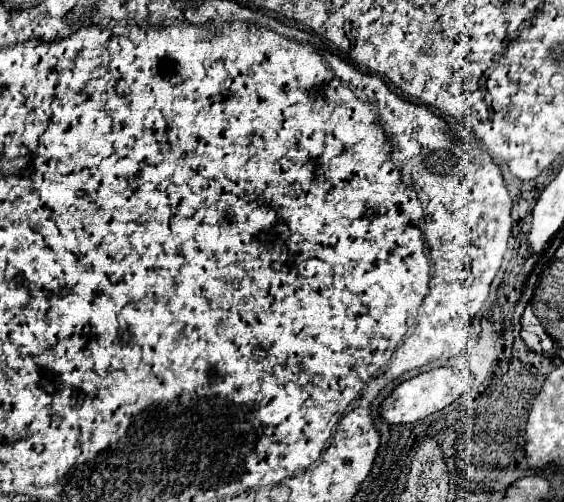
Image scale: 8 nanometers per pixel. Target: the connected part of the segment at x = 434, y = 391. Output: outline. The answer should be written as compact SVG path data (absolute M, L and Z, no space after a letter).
M437 367L425 373L415 375L409 381L403 381L381 405L381 415L387 423L413 423L425 419L427 415L451 405L461 393L473 385L471 371L459 371L455 367Z

